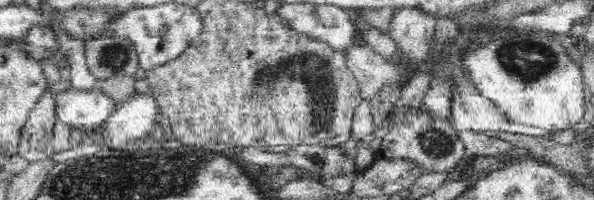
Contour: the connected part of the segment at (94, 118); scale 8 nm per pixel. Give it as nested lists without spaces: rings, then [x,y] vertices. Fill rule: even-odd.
[[[61,86],[56,93],[57,120],[87,132],[111,116],[119,103],[100,89],[84,91]]]

